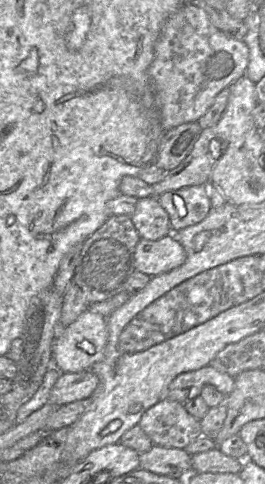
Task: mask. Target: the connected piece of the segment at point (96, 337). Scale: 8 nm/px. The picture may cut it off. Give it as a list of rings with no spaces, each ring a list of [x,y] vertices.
[[[88,309],[70,325],[61,327],[59,324],[58,336],[52,345],[52,367],[61,373],[77,373],[91,370],[94,364],[103,360],[108,341],[106,319]]]

